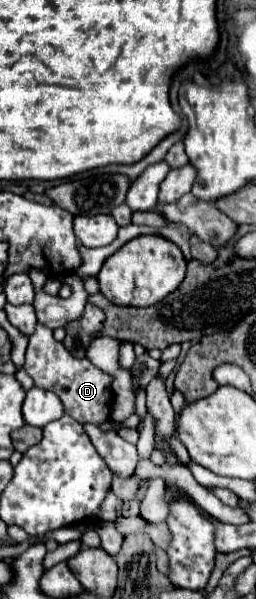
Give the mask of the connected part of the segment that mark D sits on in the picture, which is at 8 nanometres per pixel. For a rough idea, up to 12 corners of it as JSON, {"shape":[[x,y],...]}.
{"shape":[[37,323],[25,371],[69,417],[103,423],[111,377]]}

